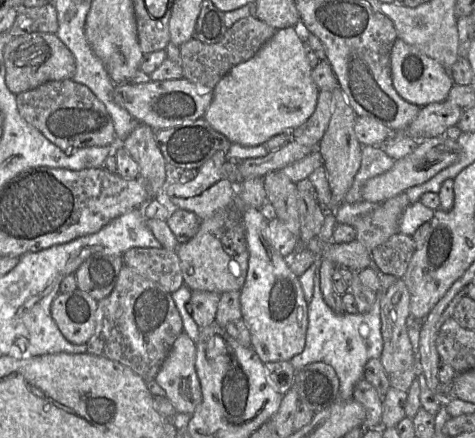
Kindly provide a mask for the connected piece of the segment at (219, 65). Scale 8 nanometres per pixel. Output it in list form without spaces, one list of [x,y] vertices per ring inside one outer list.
[[[250,15],[229,27],[218,43],[206,44],[192,38],[179,46],[184,78],[200,88],[214,90],[234,66],[251,59],[276,32],[274,27]]]

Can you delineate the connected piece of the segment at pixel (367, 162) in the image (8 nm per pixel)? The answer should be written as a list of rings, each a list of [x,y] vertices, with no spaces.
[[[363,146],[360,168],[344,197],[344,202],[349,204],[360,202],[363,199],[361,189],[364,183],[390,170],[394,161],[385,153],[383,147]]]

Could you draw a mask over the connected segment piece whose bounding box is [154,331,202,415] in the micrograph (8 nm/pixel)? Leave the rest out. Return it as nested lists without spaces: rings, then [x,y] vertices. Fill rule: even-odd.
[[[183,331],[154,379],[165,390],[166,397],[178,413],[192,415],[202,400],[195,357],[196,343]]]

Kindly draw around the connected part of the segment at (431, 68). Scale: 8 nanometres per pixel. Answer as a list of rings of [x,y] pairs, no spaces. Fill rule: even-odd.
[[[399,38],[393,45],[390,60],[393,86],[404,100],[419,107],[447,100],[454,83],[449,72],[436,60]]]

